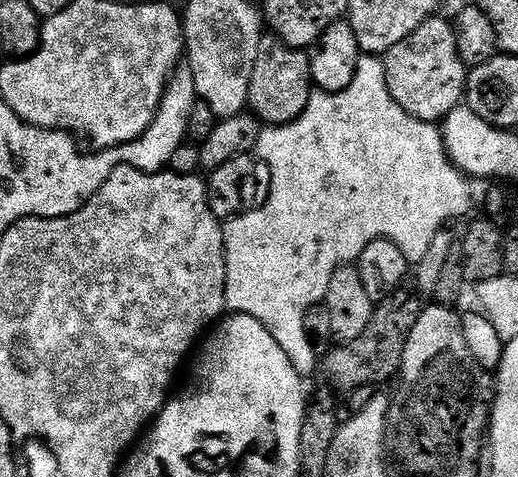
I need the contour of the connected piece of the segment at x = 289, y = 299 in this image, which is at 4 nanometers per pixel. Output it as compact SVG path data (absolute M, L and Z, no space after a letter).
M367 53L361 54L356 76L349 87L341 91L313 90L306 109L293 123L284 123L281 127L265 126L258 137L258 145L254 154L270 169L272 178L270 197L266 201L266 205L245 215L240 215L236 219L227 220L223 224L224 248L226 249L227 310L238 315L249 315L262 321L262 325L266 325L266 329L270 329L274 341L278 341L278 345L282 345L286 357L290 357L298 374L301 377L309 377L308 375L318 371L318 355L316 359L318 347L306 333L306 313L315 303L323 303L327 300L328 290L336 272L341 267L355 264L360 258L362 249L366 249L366 245L370 245L370 241L375 239L394 241L398 245L398 249L402 249L402 253L408 258L409 264L420 263L422 257L426 257L426 252L429 251L436 234L445 230L451 219L460 219L471 209L472 187L468 184L471 182L469 176L465 175L463 171L459 171L452 163L444 144L441 128L435 123L423 123L420 119L410 117L410 113L406 113L406 109L402 109L402 105L398 105L398 101L394 101L394 97L390 97L383 62Z

